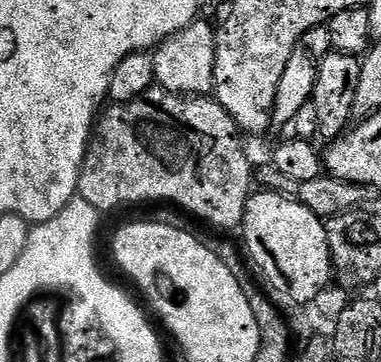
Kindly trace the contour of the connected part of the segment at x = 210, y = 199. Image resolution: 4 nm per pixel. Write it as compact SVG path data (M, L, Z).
M154 86L144 92L140 100L113 104L100 113L81 163L77 196L91 202L91 206L102 213L124 204L166 200L169 204L186 208L191 215L217 228L240 229L245 223L245 207L255 184L255 168L249 165L249 156L241 149L240 138L236 122L216 99L179 96L176 92Z

